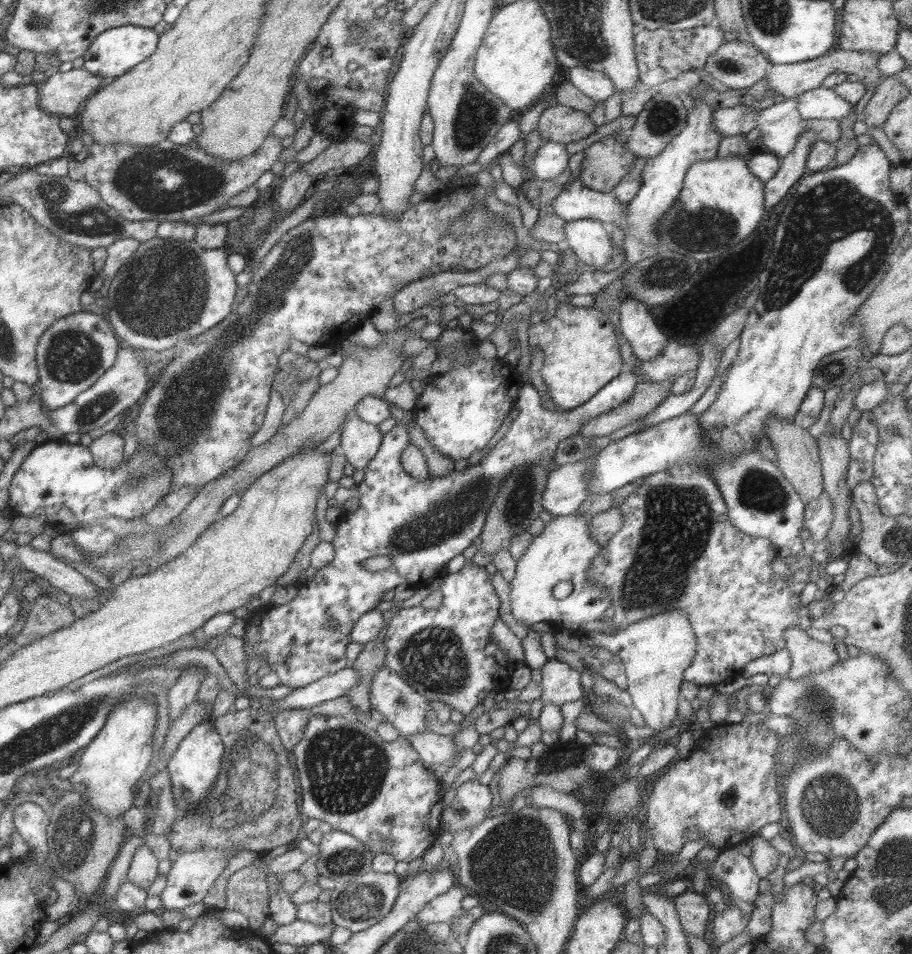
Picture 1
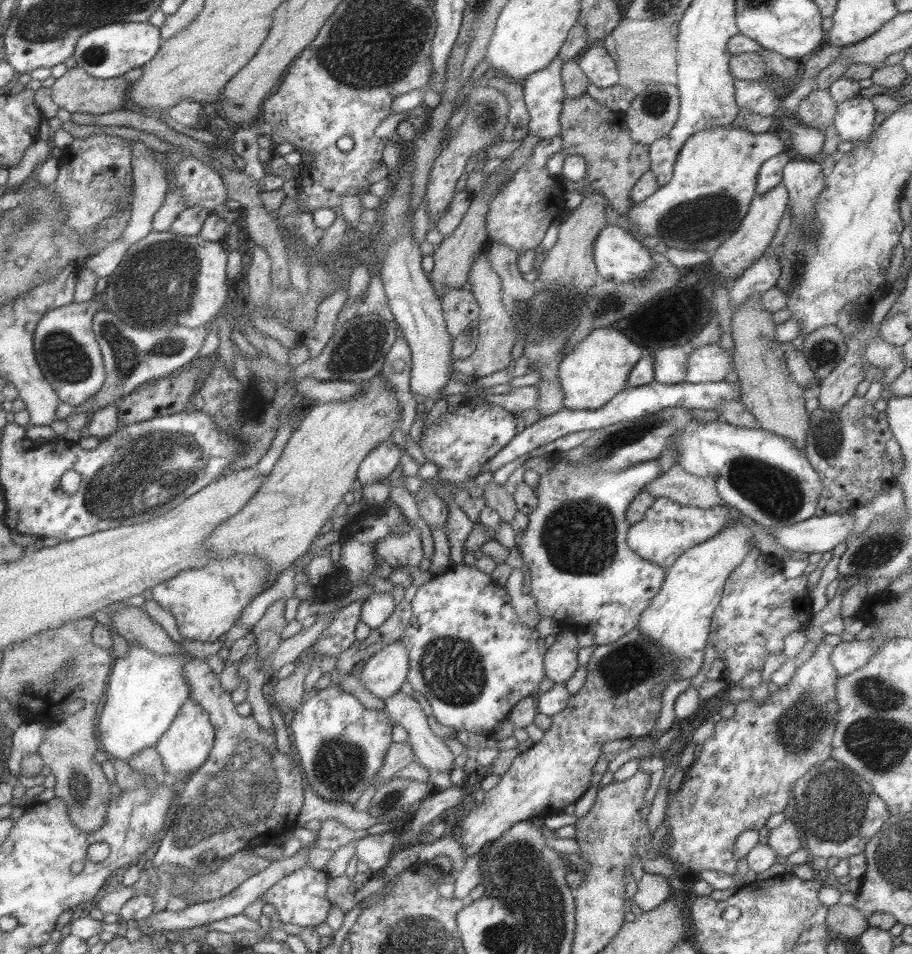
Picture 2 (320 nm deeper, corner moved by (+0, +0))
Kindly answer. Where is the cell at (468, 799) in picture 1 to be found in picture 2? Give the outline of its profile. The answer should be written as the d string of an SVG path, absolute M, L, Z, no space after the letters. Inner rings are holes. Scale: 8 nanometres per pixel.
M399 690L384 698L383 704L383 711L390 722L407 731L407 741L423 767L449 774L453 754L443 743L443 739L431 732L427 717L417 701Z

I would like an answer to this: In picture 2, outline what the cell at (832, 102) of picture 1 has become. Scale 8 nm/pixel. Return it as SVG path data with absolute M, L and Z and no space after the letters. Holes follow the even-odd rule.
M853 96L836 103L832 125L842 141L861 144L873 132L875 111L871 99Z

